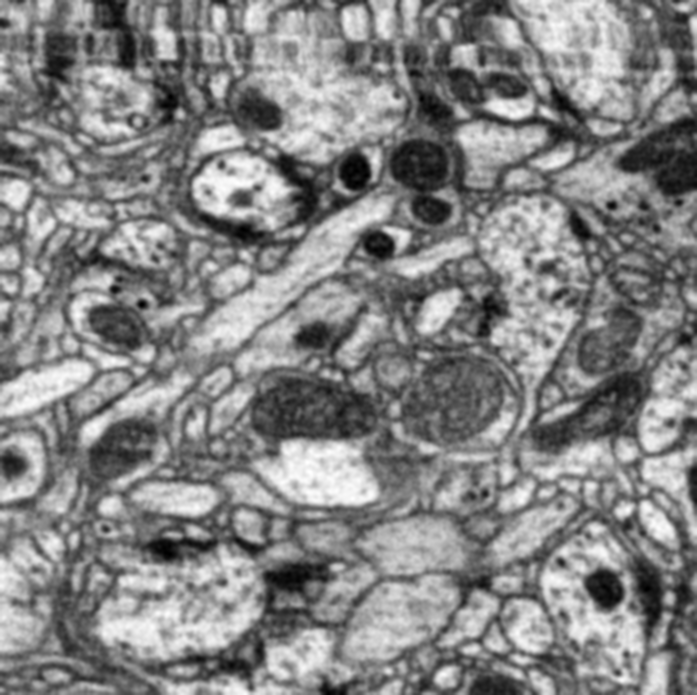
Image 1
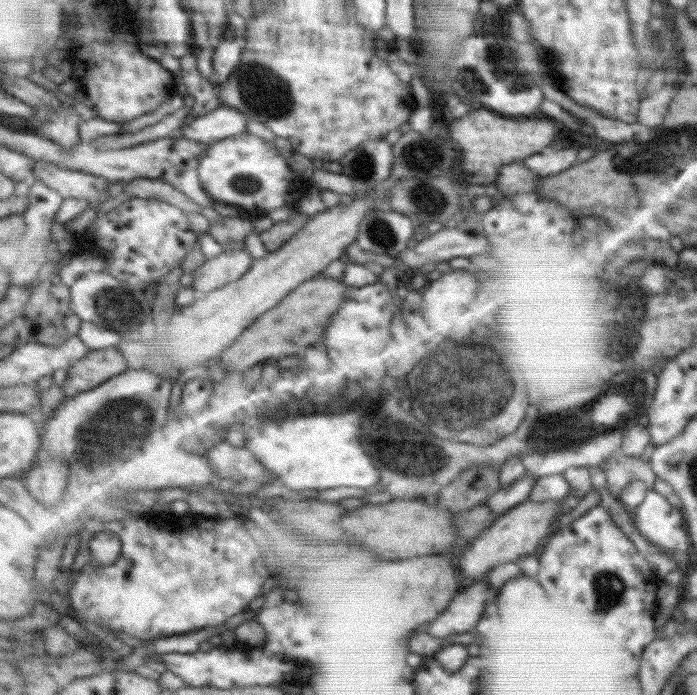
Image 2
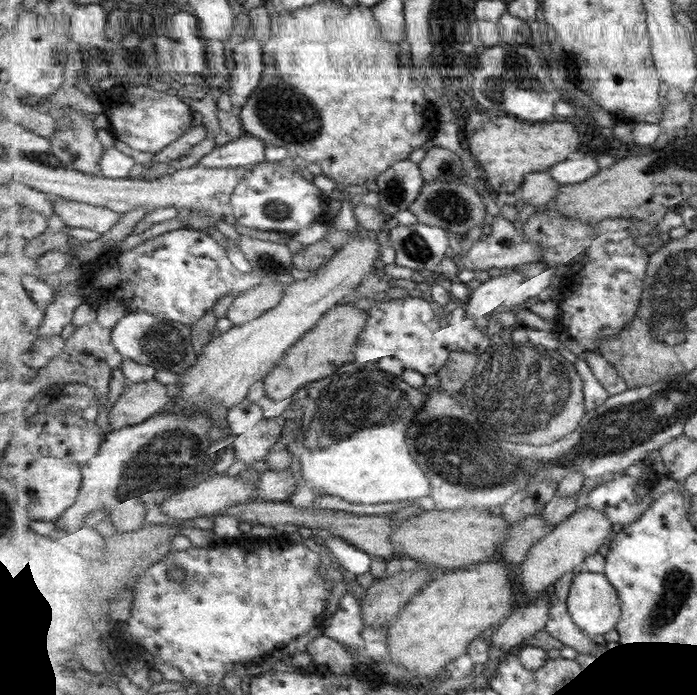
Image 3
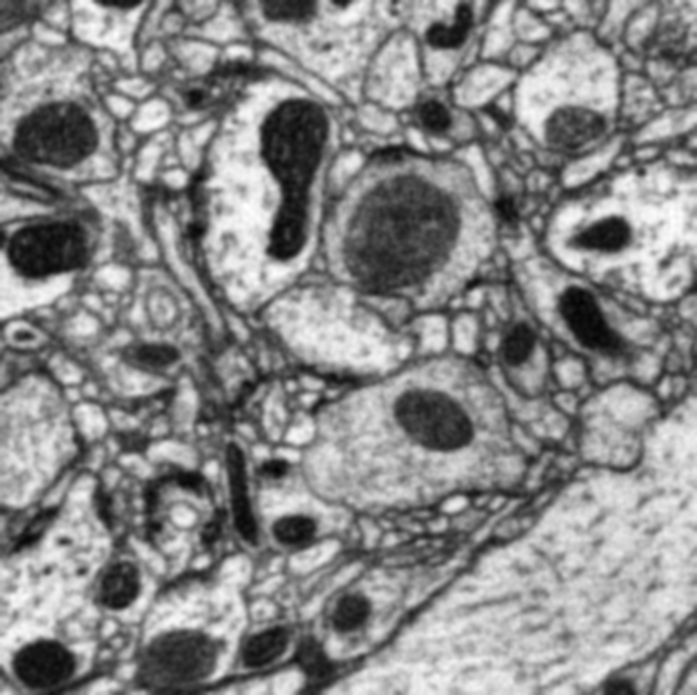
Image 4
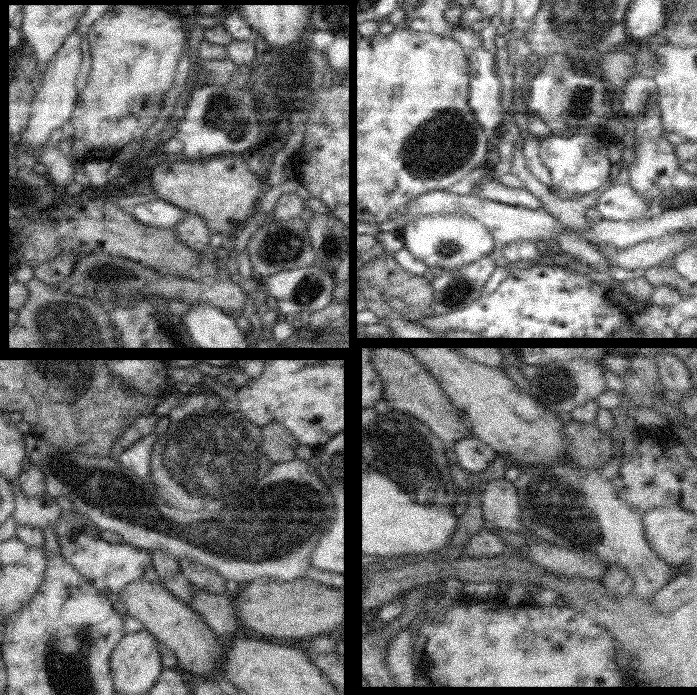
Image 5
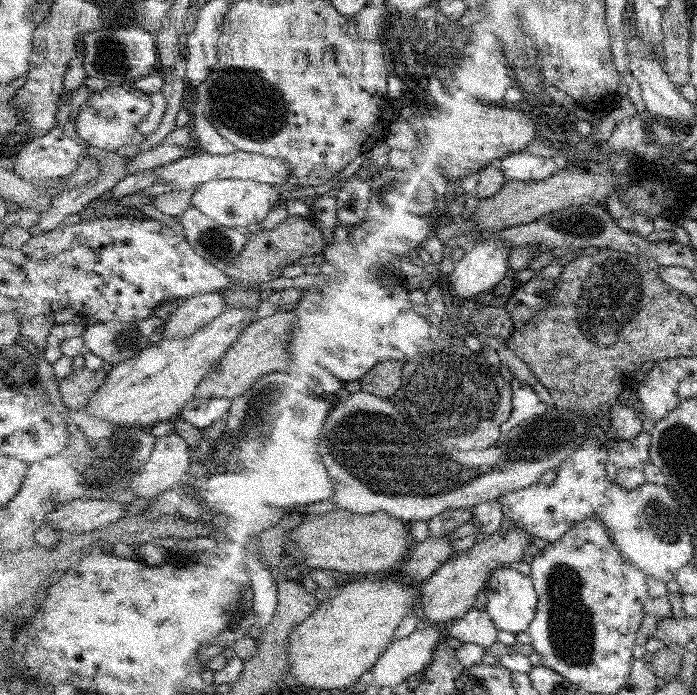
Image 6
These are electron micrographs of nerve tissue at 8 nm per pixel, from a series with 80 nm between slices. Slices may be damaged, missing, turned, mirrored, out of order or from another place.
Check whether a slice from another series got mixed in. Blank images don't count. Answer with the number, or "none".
4

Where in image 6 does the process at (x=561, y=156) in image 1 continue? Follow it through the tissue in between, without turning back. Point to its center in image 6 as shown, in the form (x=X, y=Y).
(x=528, y=167)

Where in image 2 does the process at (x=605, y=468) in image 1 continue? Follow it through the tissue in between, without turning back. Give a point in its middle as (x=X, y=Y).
(x=586, y=427)

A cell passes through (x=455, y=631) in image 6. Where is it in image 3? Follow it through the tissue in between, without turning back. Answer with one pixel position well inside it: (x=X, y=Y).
(x=561, y=625)

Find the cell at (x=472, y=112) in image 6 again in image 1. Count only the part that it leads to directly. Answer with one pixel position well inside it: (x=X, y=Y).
(x=487, y=147)

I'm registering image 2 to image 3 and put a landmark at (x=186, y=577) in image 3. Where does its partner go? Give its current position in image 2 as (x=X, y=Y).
(x=117, y=551)

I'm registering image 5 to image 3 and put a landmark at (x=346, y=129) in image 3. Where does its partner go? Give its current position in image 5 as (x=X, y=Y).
(x=379, y=162)

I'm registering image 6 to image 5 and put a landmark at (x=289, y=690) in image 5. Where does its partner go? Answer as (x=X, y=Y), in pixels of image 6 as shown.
(x=362, y=623)

